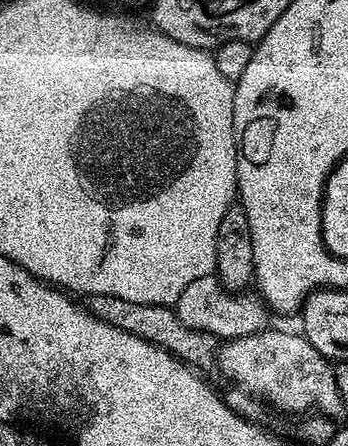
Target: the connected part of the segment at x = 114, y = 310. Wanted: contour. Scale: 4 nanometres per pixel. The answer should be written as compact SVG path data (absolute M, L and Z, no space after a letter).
M91 294L88 298L88 309L104 324L112 324L132 336L140 336L140 340L148 340L152 344L162 346L168 353L183 362L194 366L210 363L216 356L216 339L212 334L205 334L184 325L178 314L169 306L153 306L152 304L132 304L132 300L120 300L120 296L104 296Z

